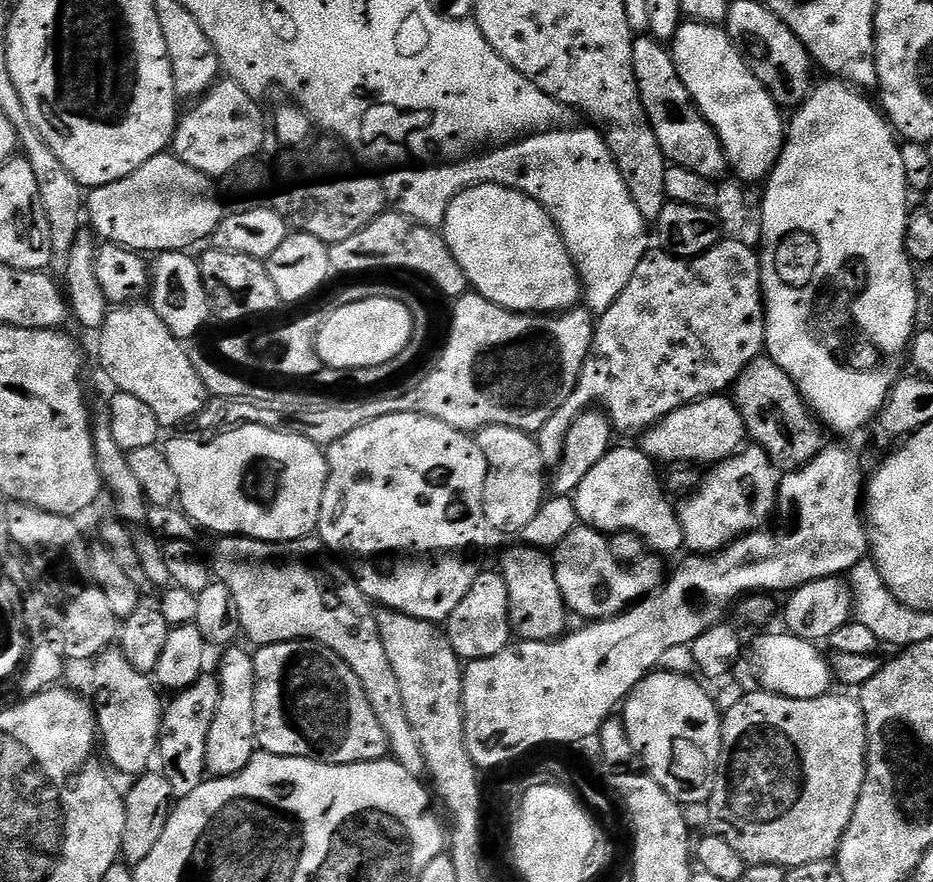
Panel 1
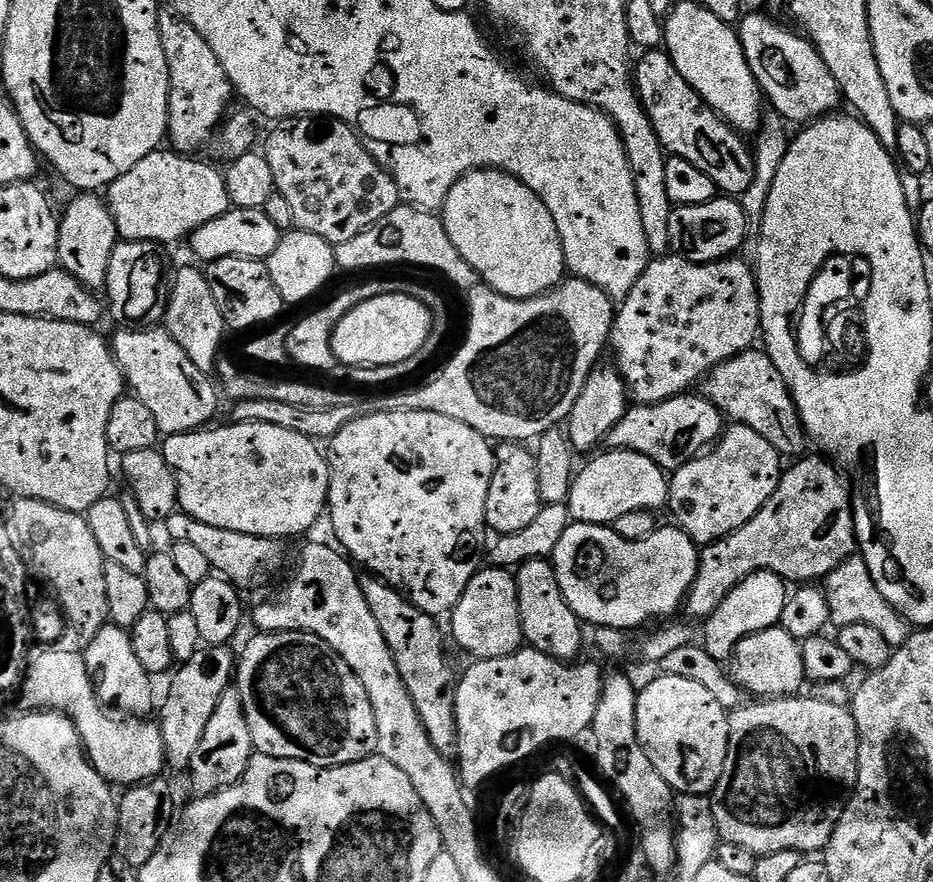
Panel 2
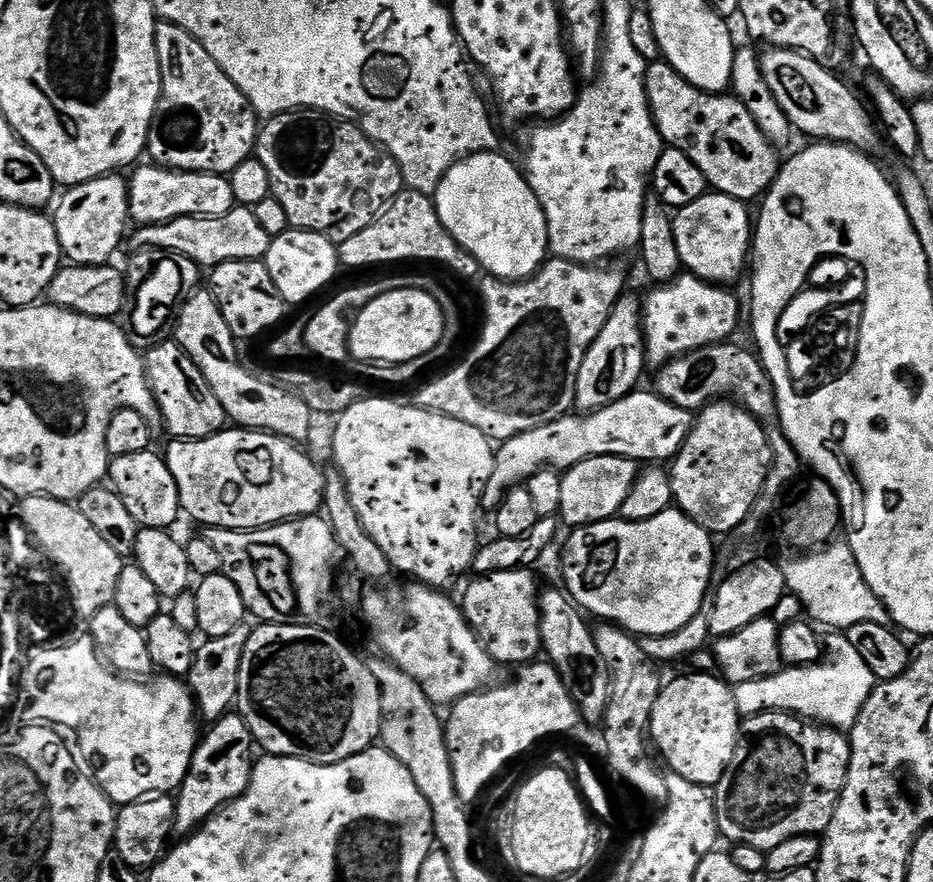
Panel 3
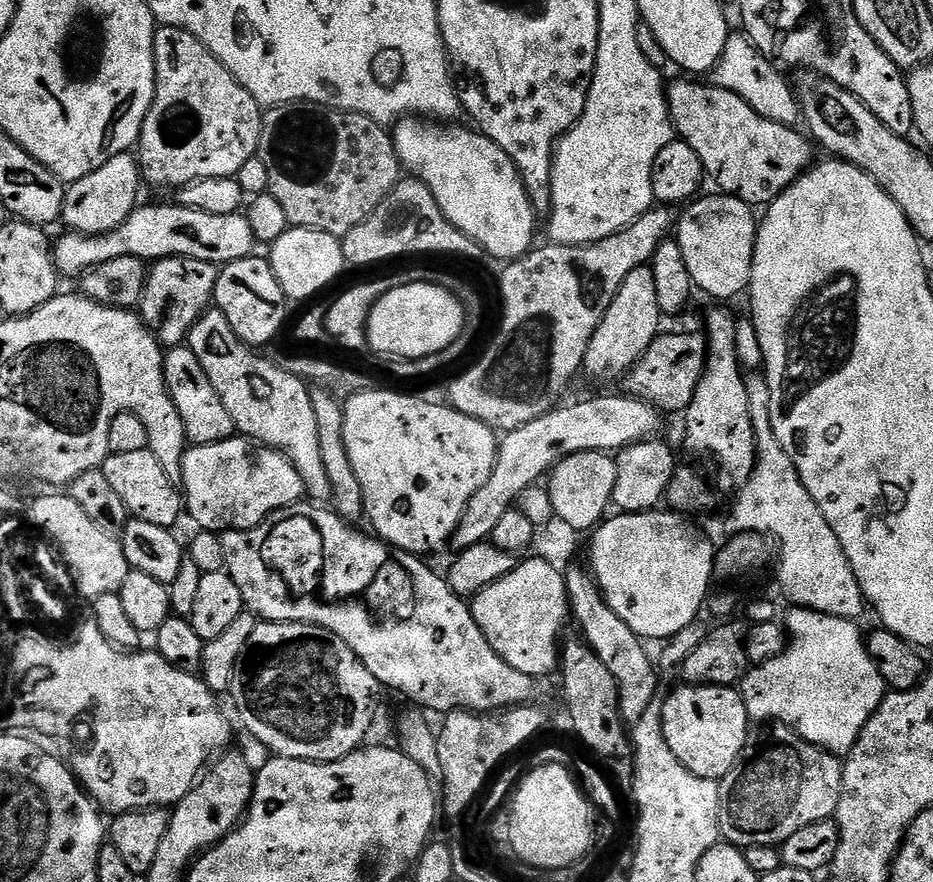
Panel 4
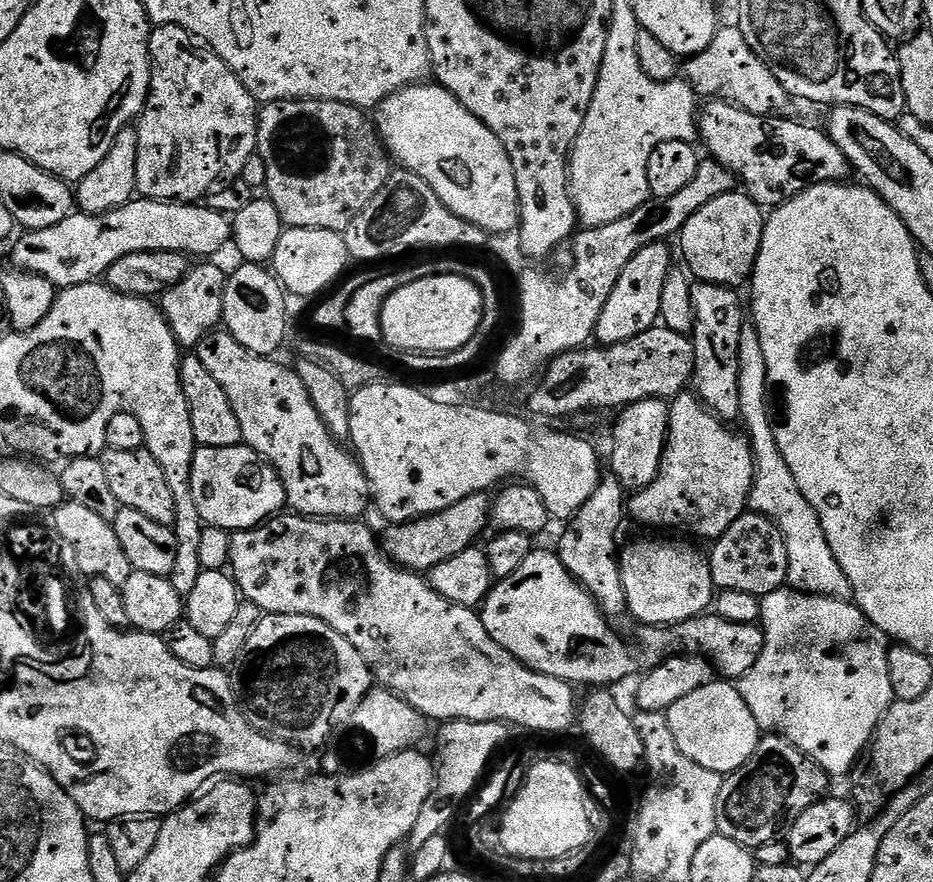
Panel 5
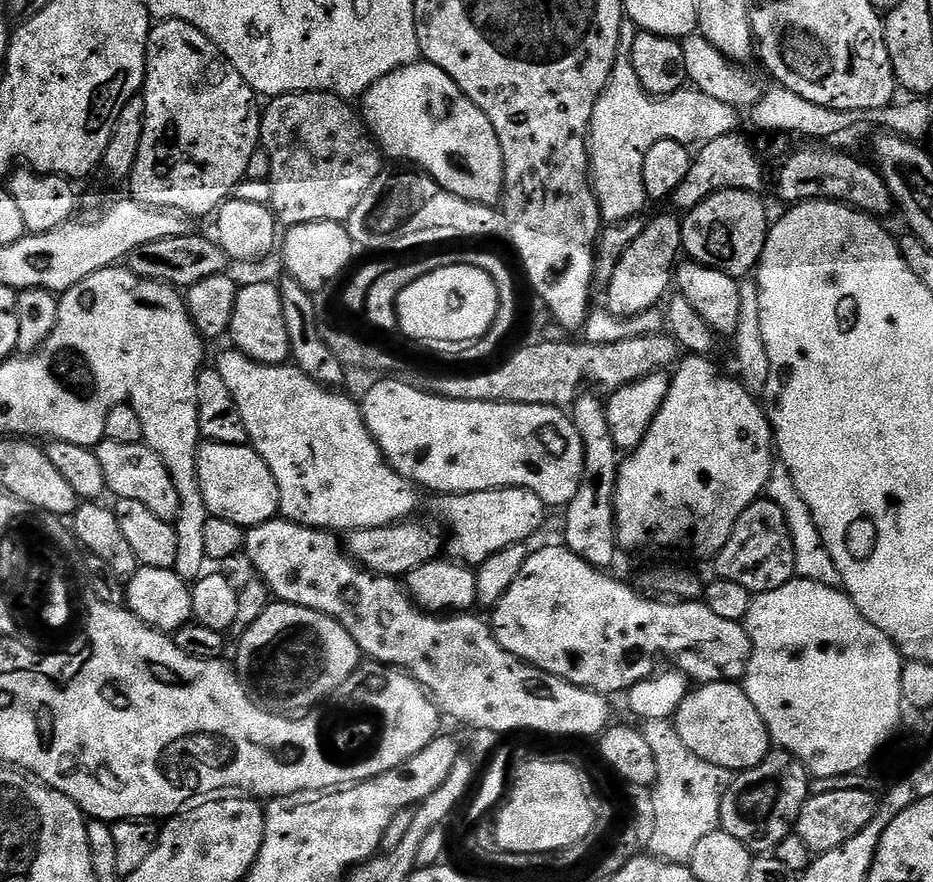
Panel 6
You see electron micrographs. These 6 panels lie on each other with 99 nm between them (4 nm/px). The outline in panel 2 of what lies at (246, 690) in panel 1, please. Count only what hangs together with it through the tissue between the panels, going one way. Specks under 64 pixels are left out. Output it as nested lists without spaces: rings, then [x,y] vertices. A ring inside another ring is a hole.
[[[230,686],[222,694],[218,702],[218,710],[214,710],[214,718],[210,718],[210,723],[206,726],[206,734],[202,734],[202,742],[198,742],[198,750],[192,759],[190,777],[192,776],[195,795],[209,796],[234,786],[242,778],[242,774],[246,774],[253,755],[250,726],[246,722],[244,706],[240,701],[239,691]]]

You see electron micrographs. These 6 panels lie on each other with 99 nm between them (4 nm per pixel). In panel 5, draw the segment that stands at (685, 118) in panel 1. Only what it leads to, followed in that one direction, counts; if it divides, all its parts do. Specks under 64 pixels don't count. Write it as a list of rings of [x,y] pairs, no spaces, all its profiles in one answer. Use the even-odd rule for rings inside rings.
[[[709,99],[704,105],[698,112],[698,136],[701,141],[704,139],[704,144],[708,147],[707,155],[731,172],[747,196],[759,204],[761,209],[775,210],[816,184],[834,184],[849,179],[850,165],[846,154],[838,150],[823,127],[811,128],[796,120],[783,120],[783,115],[780,114],[759,116],[748,113],[738,105],[724,100]]]

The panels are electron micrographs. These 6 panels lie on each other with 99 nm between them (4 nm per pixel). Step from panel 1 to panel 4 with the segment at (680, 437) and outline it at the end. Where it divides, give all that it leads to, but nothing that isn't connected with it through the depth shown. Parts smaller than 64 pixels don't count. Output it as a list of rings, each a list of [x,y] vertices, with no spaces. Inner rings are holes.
[[[627,394],[596,396],[593,400],[567,404],[542,414],[542,418],[534,418],[534,422],[526,422],[526,426],[516,428],[499,441],[496,465],[490,478],[486,478],[484,485],[470,498],[456,532],[451,536],[453,549],[463,550],[485,543],[491,537],[496,523],[523,497],[524,491],[532,484],[541,483],[559,460],[579,452],[612,454],[639,440],[650,440],[661,435],[661,413],[646,402],[635,400]]]

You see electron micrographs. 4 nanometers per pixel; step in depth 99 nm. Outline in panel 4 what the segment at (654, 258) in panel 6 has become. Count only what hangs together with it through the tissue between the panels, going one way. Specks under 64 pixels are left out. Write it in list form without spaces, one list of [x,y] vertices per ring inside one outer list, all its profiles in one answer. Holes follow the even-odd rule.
[[[651,267],[630,270],[630,274],[622,278],[622,286],[618,286],[618,294],[614,294],[614,302],[610,302],[602,322],[598,322],[594,338],[590,338],[590,346],[584,355],[583,375],[588,375],[596,384],[623,381],[640,361],[642,354],[646,354],[650,342],[661,335],[660,320],[662,321],[662,313],[658,306],[658,289]]]

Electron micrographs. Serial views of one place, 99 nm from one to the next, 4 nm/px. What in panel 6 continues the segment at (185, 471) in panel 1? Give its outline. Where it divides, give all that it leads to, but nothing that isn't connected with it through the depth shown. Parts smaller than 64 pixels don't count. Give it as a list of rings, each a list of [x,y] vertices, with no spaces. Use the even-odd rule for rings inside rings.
[[[201,443],[196,451],[196,473],[209,516],[226,518],[226,522],[234,522],[247,530],[279,513],[280,499],[274,474],[270,474],[270,466],[266,466],[251,446]]]

